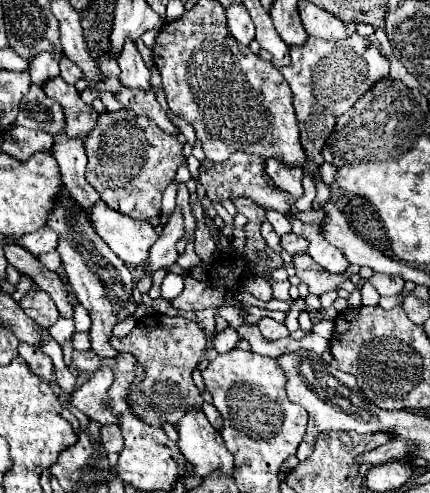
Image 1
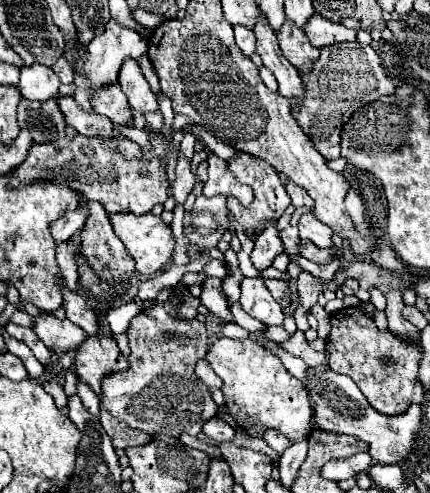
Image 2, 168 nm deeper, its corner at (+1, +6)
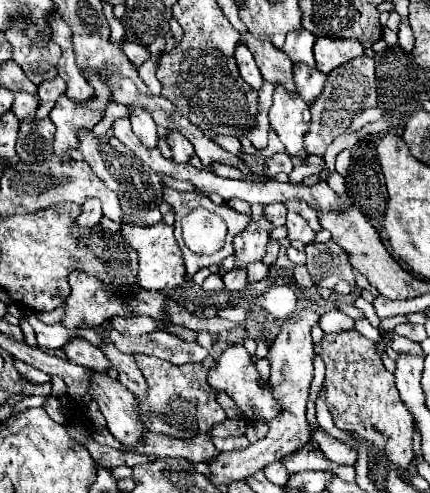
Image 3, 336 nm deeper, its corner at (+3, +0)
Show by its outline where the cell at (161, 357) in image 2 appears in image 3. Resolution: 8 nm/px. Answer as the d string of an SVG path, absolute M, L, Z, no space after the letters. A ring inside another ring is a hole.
M139 354L139 366L149 386L147 398L139 400L141 418L145 418L143 422L147 430L161 432L167 436L177 436L177 438L191 438L209 432L213 424L225 420L225 412L217 402L217 390L211 388L207 382L209 364L211 360L205 360L201 364L173 366L159 358Z

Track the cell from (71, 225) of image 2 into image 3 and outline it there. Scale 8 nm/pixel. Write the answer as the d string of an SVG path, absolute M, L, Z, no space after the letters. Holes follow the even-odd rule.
M89 198L85 204L83 204L83 214L77 218L77 224L79 226L95 226L99 224L103 218L103 212L101 212L101 202L95 200L95 198Z

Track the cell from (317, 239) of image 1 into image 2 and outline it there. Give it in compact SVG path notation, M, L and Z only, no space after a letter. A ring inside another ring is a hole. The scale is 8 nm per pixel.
M311 212L303 214L299 220L299 238L313 242L317 248L331 248L331 228L319 222Z

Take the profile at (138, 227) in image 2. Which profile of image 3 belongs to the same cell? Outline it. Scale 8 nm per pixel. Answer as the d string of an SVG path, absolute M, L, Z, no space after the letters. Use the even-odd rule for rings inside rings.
M159 222L149 228L141 228L135 224L123 226L125 240L137 250L139 254L139 286L145 290L175 290L183 288L185 284L185 266L181 250L173 236L173 226Z

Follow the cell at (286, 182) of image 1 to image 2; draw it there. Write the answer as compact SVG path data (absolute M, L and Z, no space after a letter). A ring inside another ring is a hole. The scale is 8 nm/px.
M287 180L285 188L287 188L289 196L291 196L293 206L307 206L307 208L315 206L315 202L311 202L311 198L307 198L307 190L303 190L301 186L295 186L291 180Z

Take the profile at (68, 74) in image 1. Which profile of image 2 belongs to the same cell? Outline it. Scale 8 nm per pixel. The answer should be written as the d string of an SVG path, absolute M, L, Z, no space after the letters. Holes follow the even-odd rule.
M61 56L61 58L55 62L53 70L55 70L55 74L61 78L61 82L63 82L63 84L69 84L69 82L73 82L73 78L75 78L73 66L71 66L71 64L65 60L65 56Z

